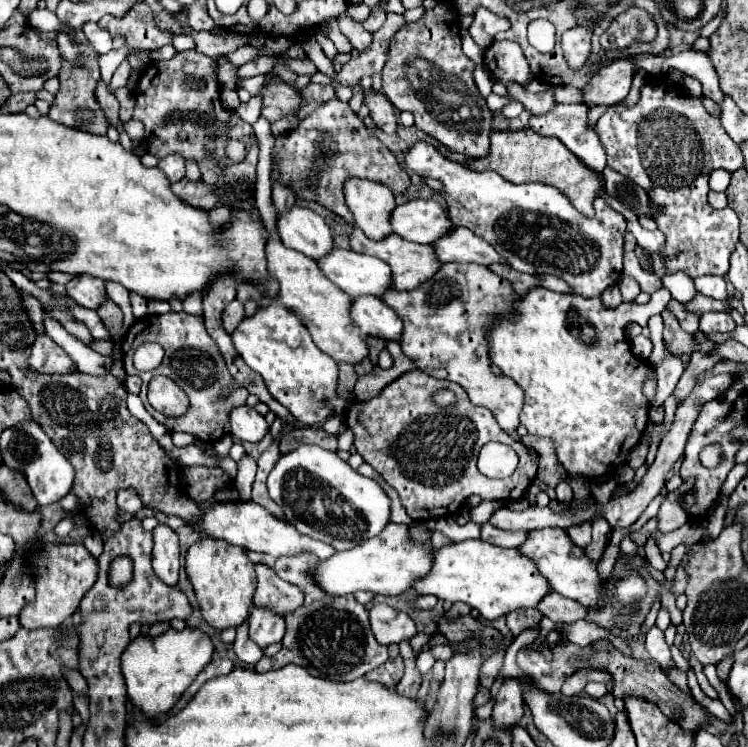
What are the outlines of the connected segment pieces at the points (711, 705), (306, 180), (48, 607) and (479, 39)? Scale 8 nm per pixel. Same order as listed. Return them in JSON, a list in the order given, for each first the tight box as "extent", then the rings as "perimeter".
[{"extent":[688,669,732,723],"perimeter":[[[692,669],[688,672],[688,676],[688,687],[694,699],[720,720],[726,723],[732,722],[732,716],[722,702],[719,699],[713,700],[702,692]]]},{"extent":[272,97,410,227],"perimeter":[[[338,97],[326,101],[312,115],[302,119],[288,137],[276,139],[272,157],[280,173],[278,183],[286,183],[298,199],[320,203],[322,207],[340,215],[352,227],[354,217],[346,207],[342,191],[348,177],[388,183],[388,189],[394,195],[400,195],[410,187],[410,177],[402,161],[384,143],[368,135],[368,129],[354,115],[350,105]]]},{"extent":[20,543,98,629],"perimeter":[[[46,543],[44,549],[38,549],[32,555],[32,561],[36,561],[36,567],[32,567],[36,579],[36,597],[22,609],[20,625],[26,629],[58,627],[72,617],[80,605],[80,599],[96,583],[98,561],[82,543]]]},{"extent":[470,11,510,49],"perimeter":[[[476,11],[476,17],[470,25],[470,37],[476,41],[476,45],[480,45],[482,49],[486,49],[492,41],[494,35],[498,31],[506,31],[506,27],[510,27],[508,21],[504,21],[502,17],[490,13],[490,11]]]}]

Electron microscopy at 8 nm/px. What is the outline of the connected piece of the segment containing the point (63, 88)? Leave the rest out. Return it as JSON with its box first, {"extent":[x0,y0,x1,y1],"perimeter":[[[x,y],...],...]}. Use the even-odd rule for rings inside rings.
{"extent":[48,43,108,135],"perimeter":[[[74,43],[74,47],[80,51],[80,55],[84,57],[84,67],[72,67],[68,61],[62,59],[62,71],[58,75],[60,79],[60,91],[56,95],[56,101],[54,105],[50,107],[50,113],[48,117],[52,121],[58,121],[66,127],[74,127],[74,129],[80,129],[80,131],[86,131],[86,133],[98,133],[98,135],[106,135],[106,129],[108,129],[108,121],[104,117],[104,111],[100,109],[100,105],[96,103],[96,97],[94,97],[94,87],[100,79],[100,69],[98,69],[98,61],[96,61],[96,51],[92,47],[86,47],[86,45],[78,45]]]}

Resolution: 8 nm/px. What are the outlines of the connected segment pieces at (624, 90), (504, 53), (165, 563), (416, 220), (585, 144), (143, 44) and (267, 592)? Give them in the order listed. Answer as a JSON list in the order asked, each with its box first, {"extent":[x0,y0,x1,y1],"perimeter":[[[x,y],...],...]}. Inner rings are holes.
[{"extent":[580,57,636,109],"perimeter":[[[620,57],[612,65],[596,71],[590,81],[580,89],[582,103],[592,109],[598,105],[616,105],[626,99],[632,85],[632,71],[636,65],[630,57]]]},{"extent":[484,41,530,85],"perimeter":[[[494,41],[484,53],[484,67],[492,73],[494,79],[502,83],[514,81],[524,85],[530,77],[526,57],[514,41]]]},{"extent":[152,525,180,587],"perimeter":[[[158,525],[154,529],[154,551],[152,551],[154,573],[160,581],[174,587],[178,583],[178,569],[180,569],[180,549],[178,549],[178,535],[166,527]]]},{"extent":[392,199,454,243],"perimeter":[[[412,199],[398,205],[392,215],[396,235],[414,243],[436,243],[454,229],[446,209],[434,199]]]},{"extent":[528,103,606,175],"perimeter":[[[558,103],[558,105],[554,105],[552,111],[548,111],[544,115],[532,115],[528,121],[528,127],[538,135],[560,139],[588,169],[602,175],[602,171],[606,167],[606,153],[602,151],[602,145],[598,143],[598,135],[594,135],[594,127],[586,125],[586,117],[588,117],[588,111],[586,111],[586,107],[582,107],[582,103],[576,103],[576,105]]]},{"extent":[98,1,172,51],"perimeter":[[[140,1],[134,5],[134,11],[122,19],[114,19],[112,15],[106,15],[98,21],[98,25],[106,31],[110,31],[112,37],[120,35],[126,41],[128,49],[138,51],[154,51],[172,41],[172,33],[160,31],[154,23],[152,11],[146,1]]]},{"extent":[254,565,302,615],"perimeter":[[[254,565],[256,569],[256,593],[254,593],[254,605],[260,607],[274,607],[274,611],[278,611],[280,615],[284,615],[286,611],[294,611],[294,607],[302,605],[302,591],[298,591],[298,587],[278,579],[278,575],[274,573],[274,569],[270,569],[268,565]]]}]

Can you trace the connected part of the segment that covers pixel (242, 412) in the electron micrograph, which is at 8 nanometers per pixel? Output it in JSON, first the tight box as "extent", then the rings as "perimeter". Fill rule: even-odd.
{"extent":[230,405,270,443],"perimeter":[[[246,405],[232,411],[230,427],[236,439],[248,441],[248,443],[258,443],[270,429],[266,419],[256,409],[246,407]]]}

